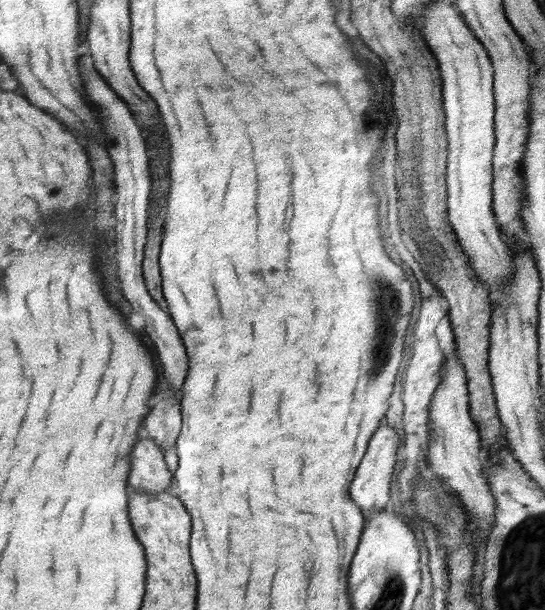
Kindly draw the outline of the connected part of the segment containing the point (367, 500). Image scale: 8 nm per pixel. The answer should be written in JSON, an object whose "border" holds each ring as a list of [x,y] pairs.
{"border":[[[383,418],[380,421],[380,427],[376,429],[374,435],[370,438],[364,457],[356,470],[356,474],[354,474],[352,483],[350,483],[350,497],[356,503],[358,509],[362,511],[365,525],[372,515],[376,515],[378,511],[385,509],[385,505],[389,500],[390,479],[396,463],[396,455],[399,448],[398,443],[400,443],[398,434],[388,425],[386,418]]]}

